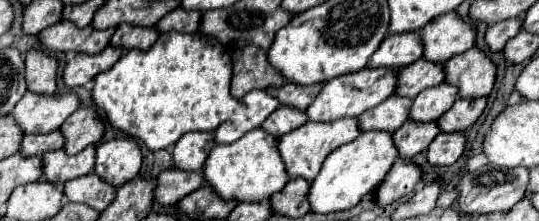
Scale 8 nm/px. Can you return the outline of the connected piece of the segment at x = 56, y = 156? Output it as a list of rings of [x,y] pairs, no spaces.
[[[89,145],[81,153],[67,157],[63,155],[63,149],[59,151],[49,151],[41,157],[41,171],[45,181],[53,185],[63,185],[65,181],[71,181],[75,177],[87,175],[93,171],[95,165],[95,147]]]

